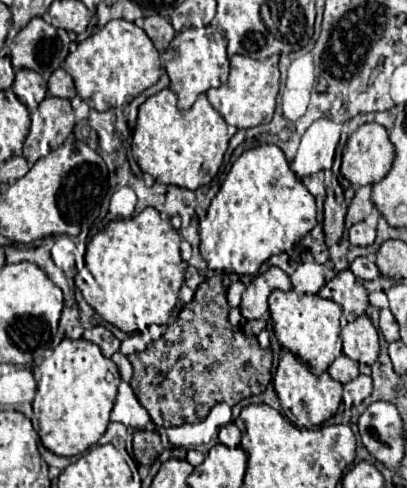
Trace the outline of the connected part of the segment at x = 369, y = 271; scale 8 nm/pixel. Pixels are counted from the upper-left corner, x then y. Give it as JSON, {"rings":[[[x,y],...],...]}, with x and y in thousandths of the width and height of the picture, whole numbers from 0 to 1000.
{"rings":[[[877,527],[857,551],[882,572],[926,572],[931,568],[931,551],[916,539],[916,531],[907,531],[907,527]]]}

